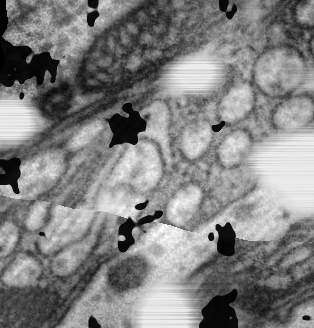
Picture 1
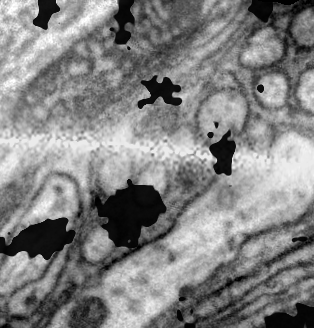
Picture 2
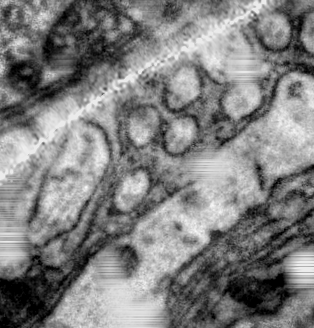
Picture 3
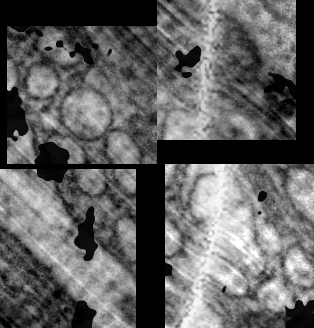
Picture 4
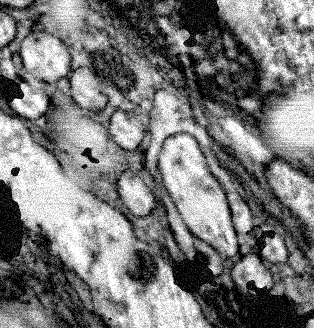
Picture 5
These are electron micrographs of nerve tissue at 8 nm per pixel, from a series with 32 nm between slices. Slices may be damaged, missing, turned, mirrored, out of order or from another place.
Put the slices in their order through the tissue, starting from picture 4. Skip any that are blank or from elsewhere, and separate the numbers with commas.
4, 1, 3, 2, 5

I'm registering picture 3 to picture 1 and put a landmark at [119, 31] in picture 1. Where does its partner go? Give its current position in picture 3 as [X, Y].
[89, 3]

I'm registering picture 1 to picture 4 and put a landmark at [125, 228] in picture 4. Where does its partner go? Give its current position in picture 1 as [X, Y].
[191, 196]

